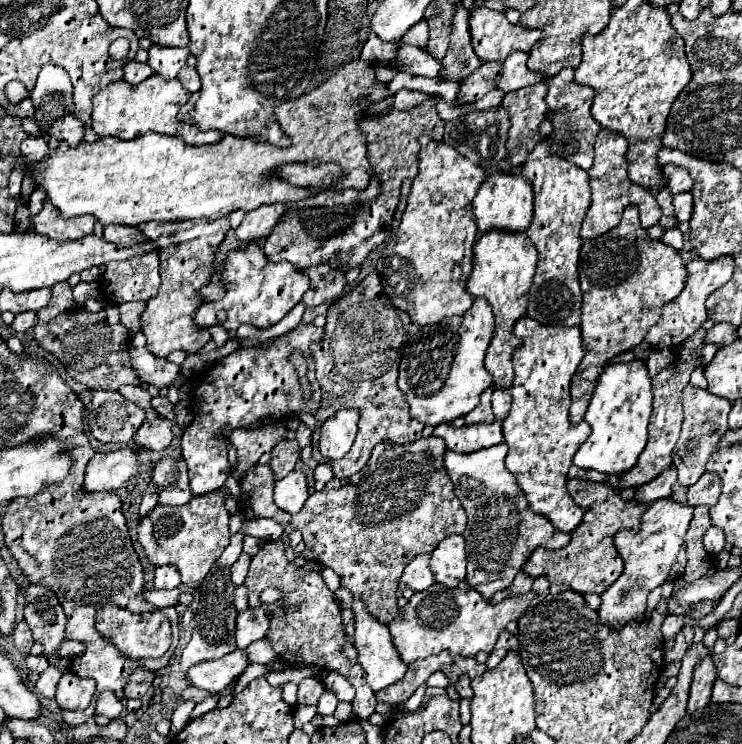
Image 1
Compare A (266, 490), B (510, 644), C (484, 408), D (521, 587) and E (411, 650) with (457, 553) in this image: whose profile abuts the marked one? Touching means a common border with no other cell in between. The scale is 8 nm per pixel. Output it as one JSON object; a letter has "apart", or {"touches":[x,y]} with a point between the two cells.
{"A":{"touches":[444,539]},"B":"apart","C":"apart","D":"apart","E":{"touches":[450,587]}}

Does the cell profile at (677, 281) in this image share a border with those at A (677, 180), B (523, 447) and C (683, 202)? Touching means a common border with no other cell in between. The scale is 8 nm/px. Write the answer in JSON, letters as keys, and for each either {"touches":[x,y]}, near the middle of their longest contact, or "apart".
{"A":"apart","B":{"touches":[572,378]},"C":"apart"}

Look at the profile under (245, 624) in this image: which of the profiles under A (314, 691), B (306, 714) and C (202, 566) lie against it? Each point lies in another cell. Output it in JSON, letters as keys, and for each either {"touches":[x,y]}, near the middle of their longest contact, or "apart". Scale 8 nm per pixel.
{"A":"apart","B":"apart","C":"apart"}

